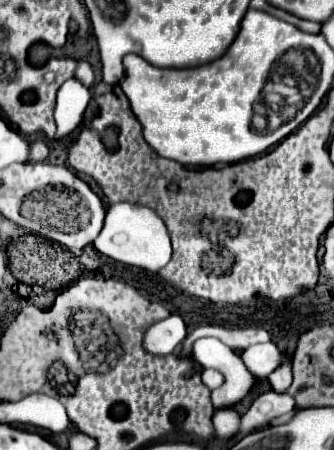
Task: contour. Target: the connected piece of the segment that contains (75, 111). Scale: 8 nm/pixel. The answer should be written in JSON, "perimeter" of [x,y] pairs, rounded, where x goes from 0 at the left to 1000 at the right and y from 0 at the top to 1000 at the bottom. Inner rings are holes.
{"perimeter":[[[210,171],[180,193],[162,264],[168,264],[168,304],[162,309],[198,309],[246,278],[251,264],[251,193],[228,171]]]}

